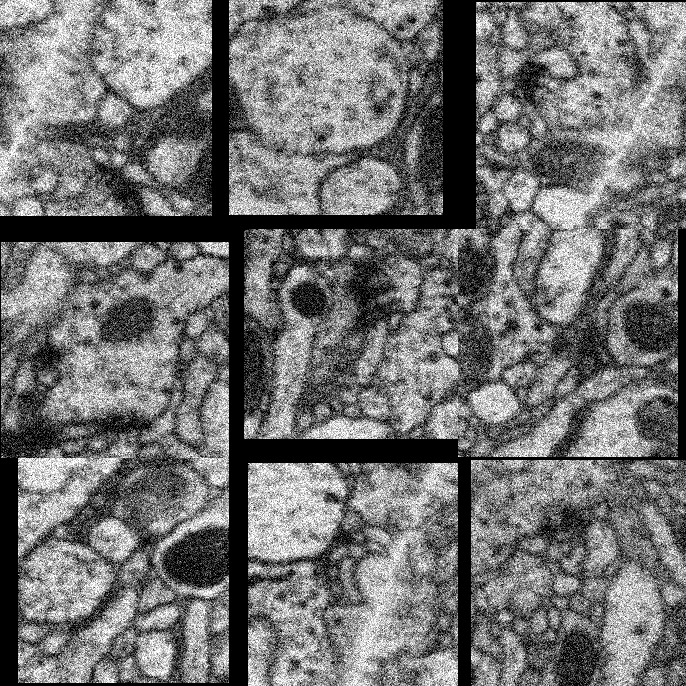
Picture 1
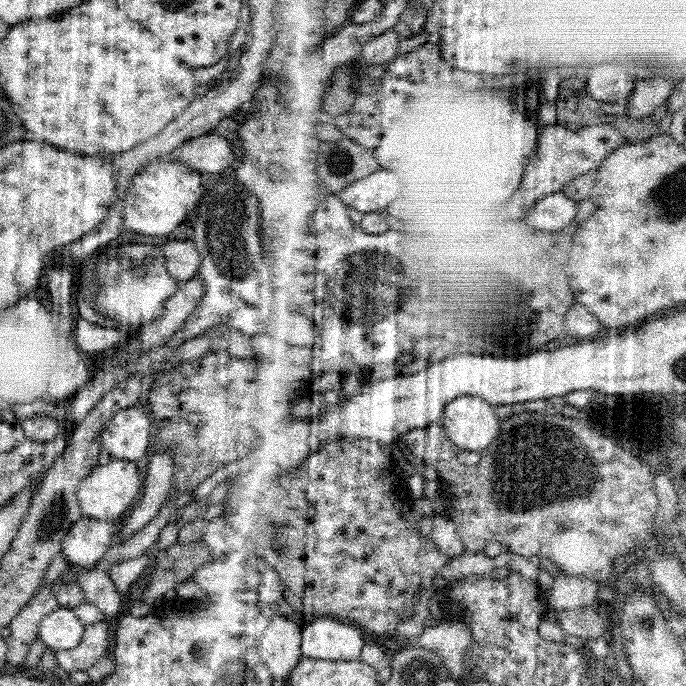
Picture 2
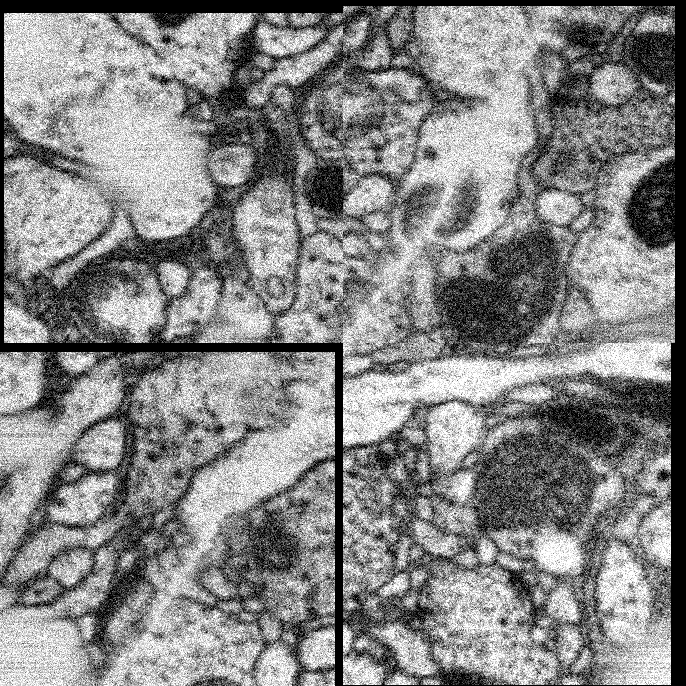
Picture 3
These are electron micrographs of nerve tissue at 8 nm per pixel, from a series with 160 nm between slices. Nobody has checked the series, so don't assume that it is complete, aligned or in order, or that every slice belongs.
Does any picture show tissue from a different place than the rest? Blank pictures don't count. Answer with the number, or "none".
none

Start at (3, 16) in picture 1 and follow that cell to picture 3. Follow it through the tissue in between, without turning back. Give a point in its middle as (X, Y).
(559, 207)

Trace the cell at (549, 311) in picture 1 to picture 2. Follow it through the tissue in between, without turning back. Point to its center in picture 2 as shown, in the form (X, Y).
(106, 492)

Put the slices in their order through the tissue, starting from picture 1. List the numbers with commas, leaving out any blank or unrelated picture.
1, 2, 3

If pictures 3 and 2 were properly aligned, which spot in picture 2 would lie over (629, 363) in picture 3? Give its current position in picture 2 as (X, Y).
(641, 365)

